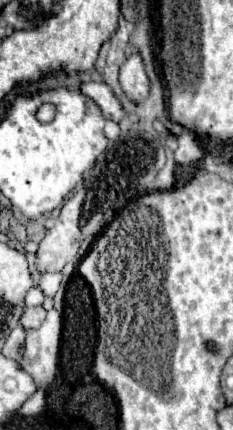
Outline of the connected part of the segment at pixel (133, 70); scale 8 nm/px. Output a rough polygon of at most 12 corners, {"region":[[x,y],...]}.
{"region":[[132,54],[120,68],[128,98],[142,102],[150,80],[142,56]]}

